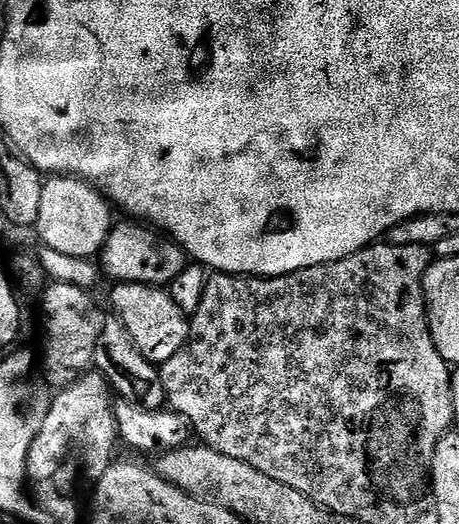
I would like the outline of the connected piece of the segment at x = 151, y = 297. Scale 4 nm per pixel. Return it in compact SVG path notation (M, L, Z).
M120 282L113 287L110 302L114 305L113 317L118 318L132 336L132 344L144 356L144 360L161 364L172 360L180 348L190 339L190 318L178 307L178 302L169 293L169 289L148 284L132 284Z

